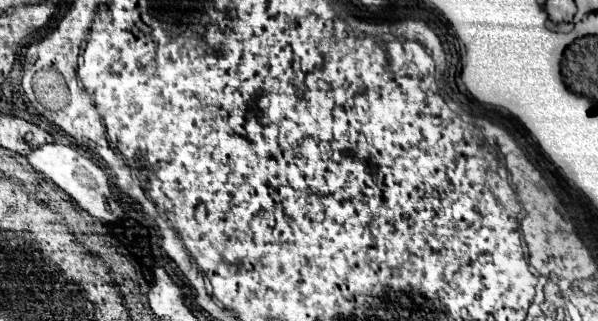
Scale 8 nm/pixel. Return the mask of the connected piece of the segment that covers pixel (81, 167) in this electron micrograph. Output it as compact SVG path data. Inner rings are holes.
M44 143L38 147L30 147L30 151L24 157L38 173L44 173L46 179L50 179L62 191L66 191L90 215L108 223L114 223L126 215L110 191L108 175L92 159L80 155L76 149L62 143Z

